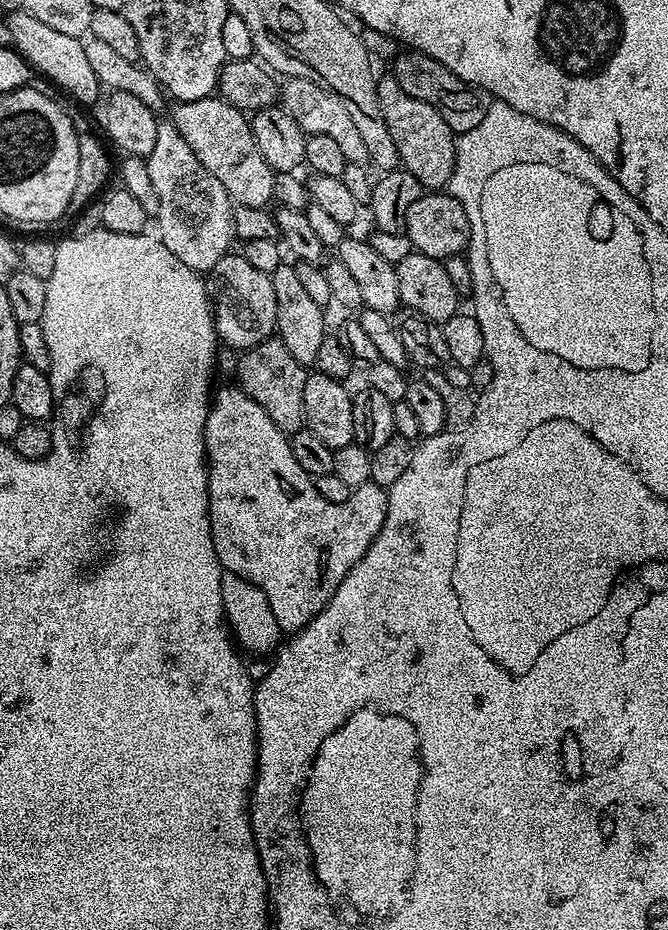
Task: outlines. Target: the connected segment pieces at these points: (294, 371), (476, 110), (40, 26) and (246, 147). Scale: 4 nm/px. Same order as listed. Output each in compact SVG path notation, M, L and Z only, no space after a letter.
M279 338L266 339L258 346L241 351L239 356L240 361L236 364L235 380L239 388L250 398L254 398L254 402L258 402L258 406L262 406L266 414L270 414L270 422L274 422L278 430L282 430L285 434L301 431L305 427L304 407L302 406L302 386L306 386L308 377L305 365L300 364L298 358L290 354L290 350L286 350L286 346Z
M404 50L391 61L390 66L392 66L390 75L396 79L398 86L402 86L402 90L406 90L410 98L418 98L434 106L434 110L442 114L442 122L446 122L446 126L450 126L454 134L474 130L474 126L478 126L478 122L482 122L482 118L486 118L490 110L493 97L489 96L486 90L467 84L465 80L458 78L458 74L446 70L442 62L426 54L415 50Z
M16 10L11 14L13 16L8 20L8 32L13 40L11 43L39 75L41 72L42 75L49 76L62 91L69 92L80 104L92 104L96 99L101 99L102 85L86 58L85 45L77 37L61 34L46 26L46 22L38 22L38 18L25 12Z
M215 95L198 102L177 103L175 107L170 121L197 155L198 162L222 182L233 205L268 208L274 200L276 179L272 167L262 158L262 150L258 150L258 142L254 142L249 117Z

